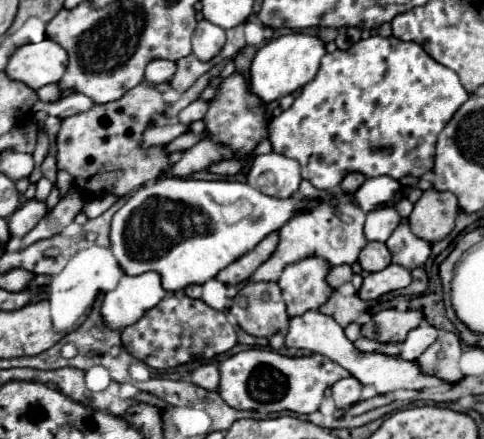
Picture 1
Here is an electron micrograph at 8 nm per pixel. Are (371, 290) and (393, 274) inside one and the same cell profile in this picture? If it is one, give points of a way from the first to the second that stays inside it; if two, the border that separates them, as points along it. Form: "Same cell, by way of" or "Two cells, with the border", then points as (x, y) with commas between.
Same cell, by way of (378, 280)

